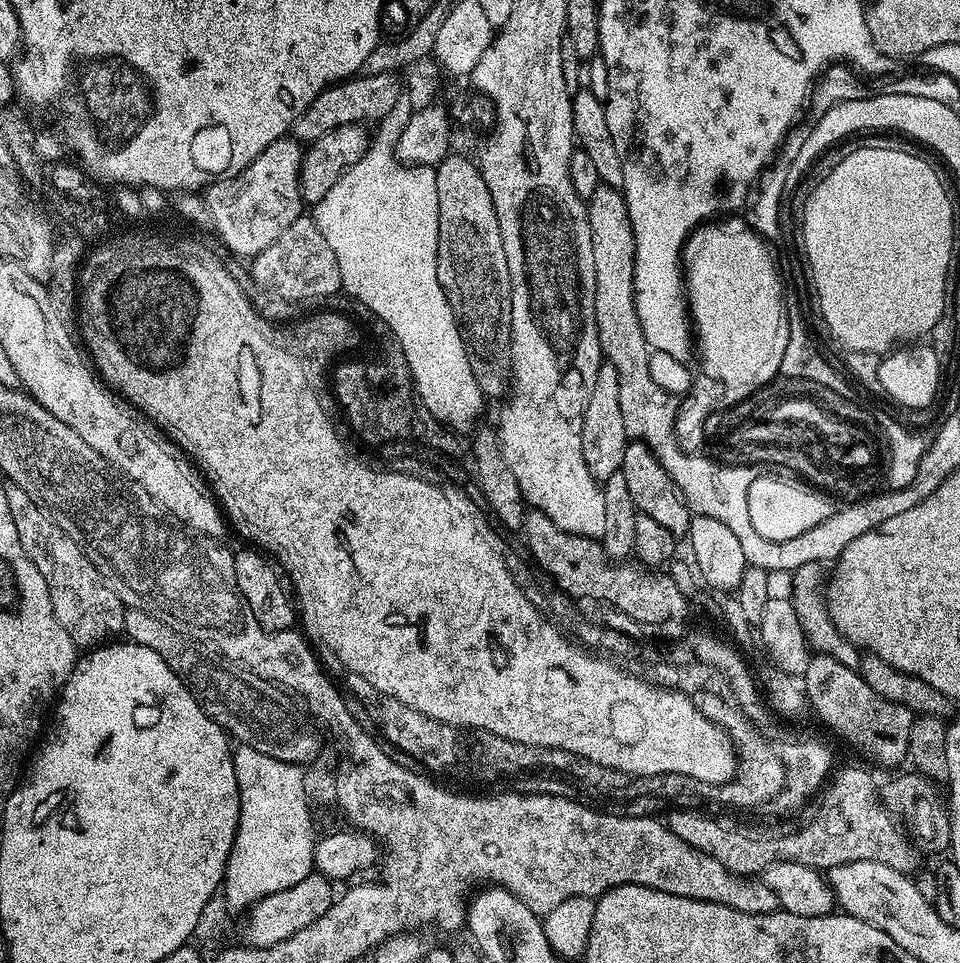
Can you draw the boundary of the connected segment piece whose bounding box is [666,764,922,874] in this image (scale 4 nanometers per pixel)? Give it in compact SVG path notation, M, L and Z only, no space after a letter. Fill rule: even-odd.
M856 764L838 772L819 793L820 801L817 804L809 803L796 816L801 815L797 820L788 818L785 824L747 824L732 816L711 816L705 810L691 808L669 811L666 823L670 831L678 834L678 838L695 845L701 851L711 853L733 872L741 874L760 874L784 860L821 870L869 860L894 866L894 870L899 872L915 873L921 867L921 849L914 843L905 825L884 803L878 784L876 788L875 778Z

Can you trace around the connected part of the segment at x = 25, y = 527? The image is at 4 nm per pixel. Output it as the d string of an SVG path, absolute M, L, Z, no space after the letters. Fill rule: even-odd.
M17 486L7 487L10 510L14 517L18 536L22 540L23 549L38 567L42 578L46 580L50 592L51 605L54 607L55 617L62 623L63 628L70 634L71 640L80 648L93 648L115 639L116 634L121 635L124 629L125 605L115 590L106 582L103 574L94 566L93 562L82 552L81 548L68 536L56 535L45 515L45 509L29 495L24 488Z

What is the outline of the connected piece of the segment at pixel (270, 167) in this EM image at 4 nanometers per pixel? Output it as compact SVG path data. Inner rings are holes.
M281 138L266 146L266 150L262 150L262 154L242 171L227 178L213 179L207 185L202 199L211 223L216 223L216 232L230 251L245 258L254 257L266 250L290 222L302 215L306 208L300 195L300 167L304 153L300 140Z

